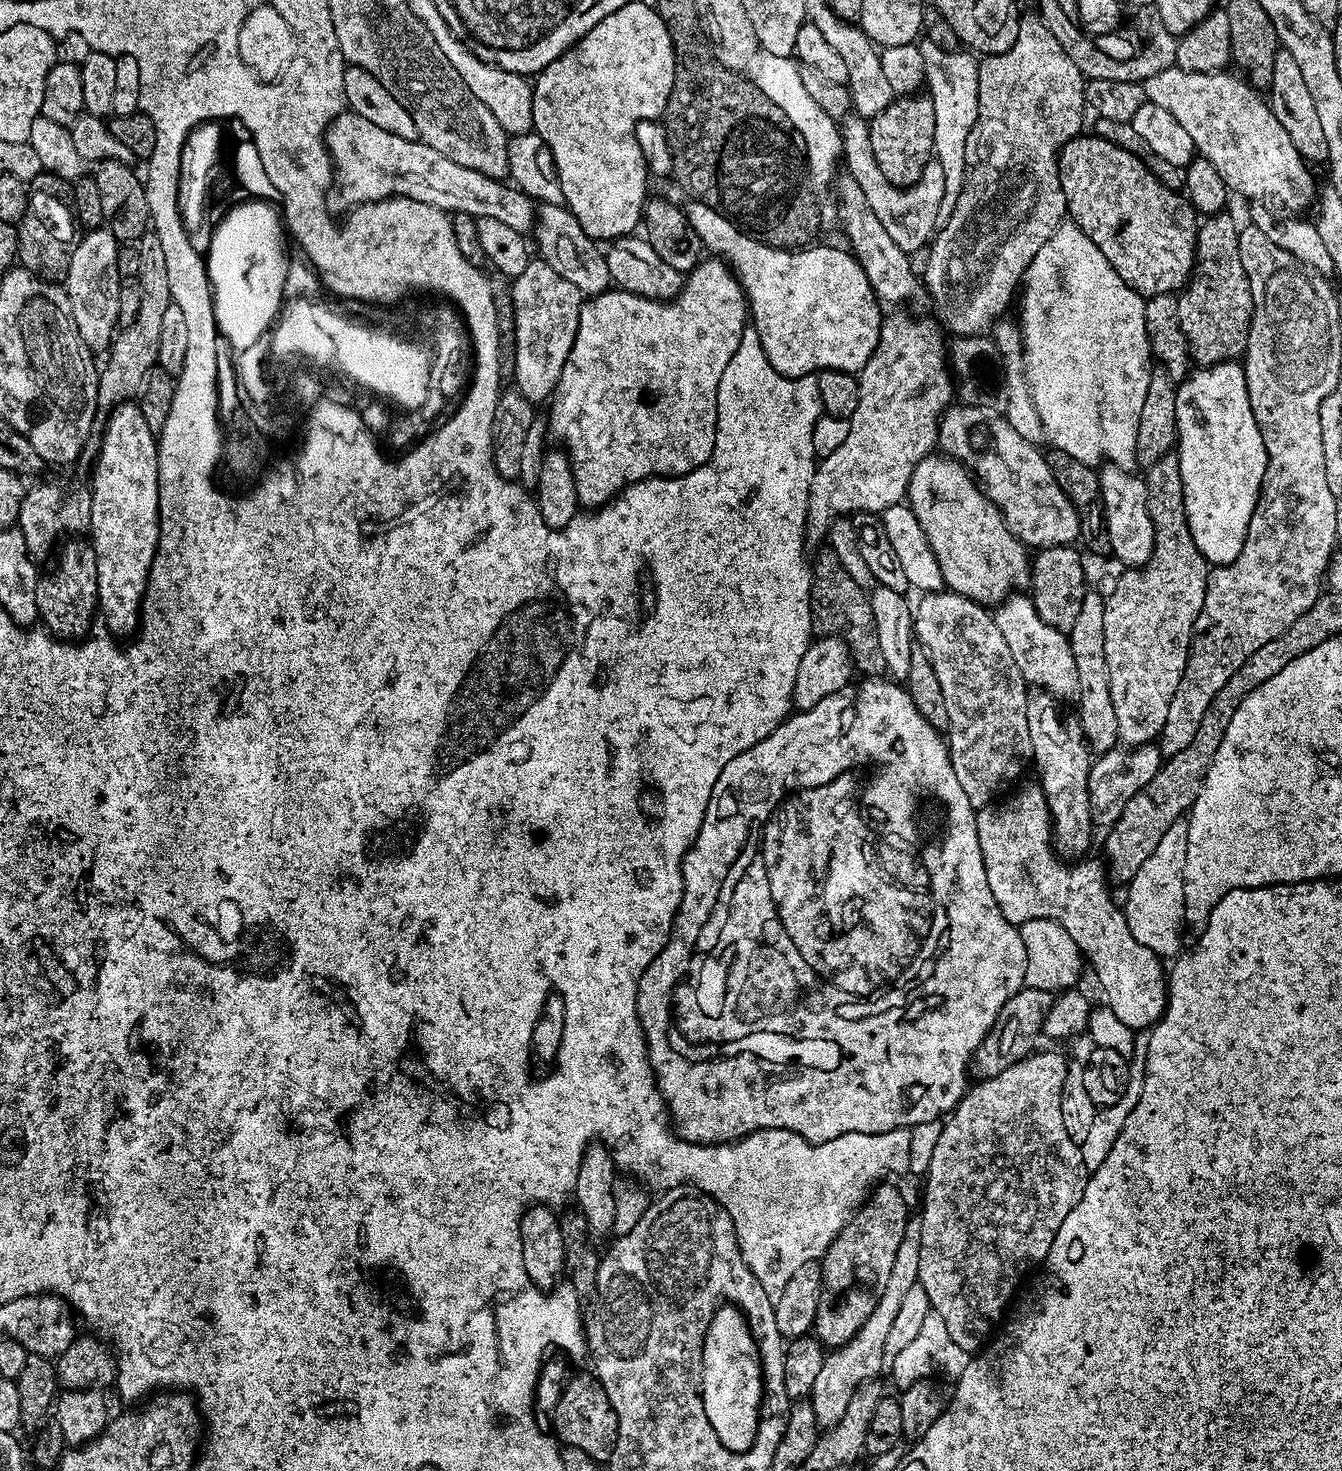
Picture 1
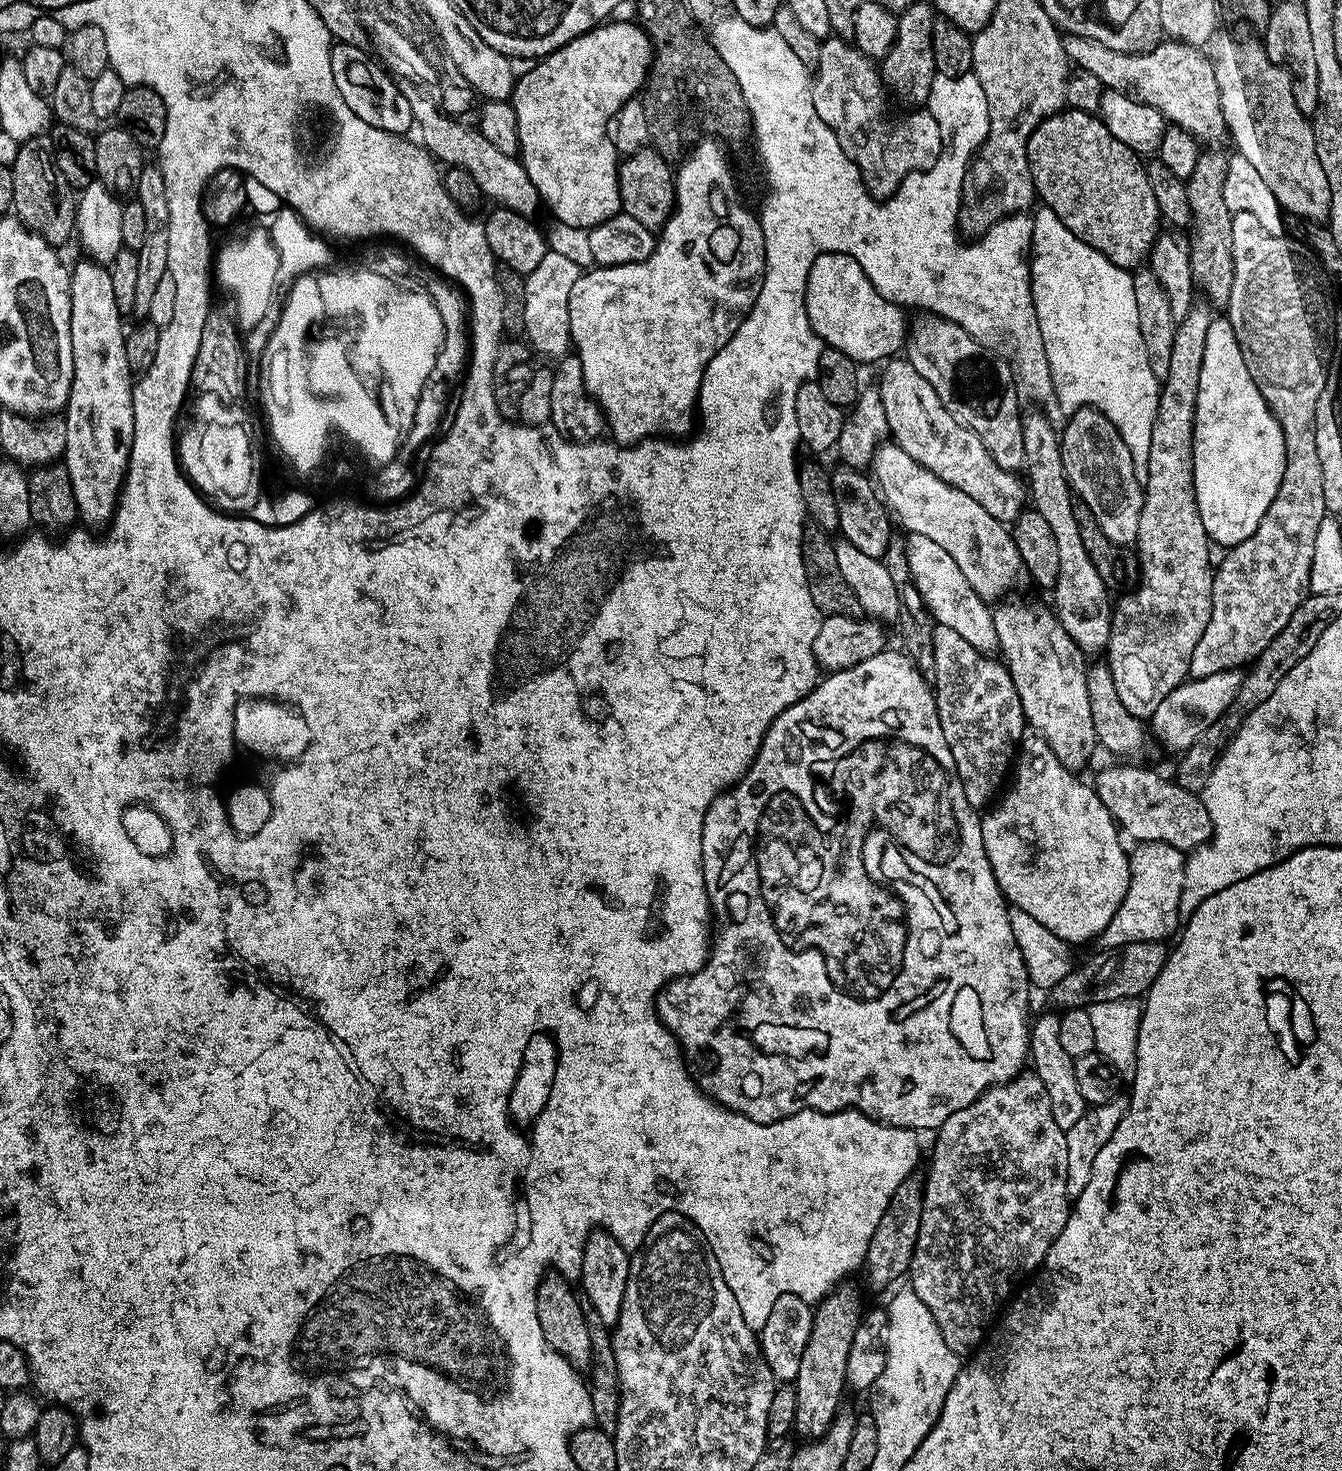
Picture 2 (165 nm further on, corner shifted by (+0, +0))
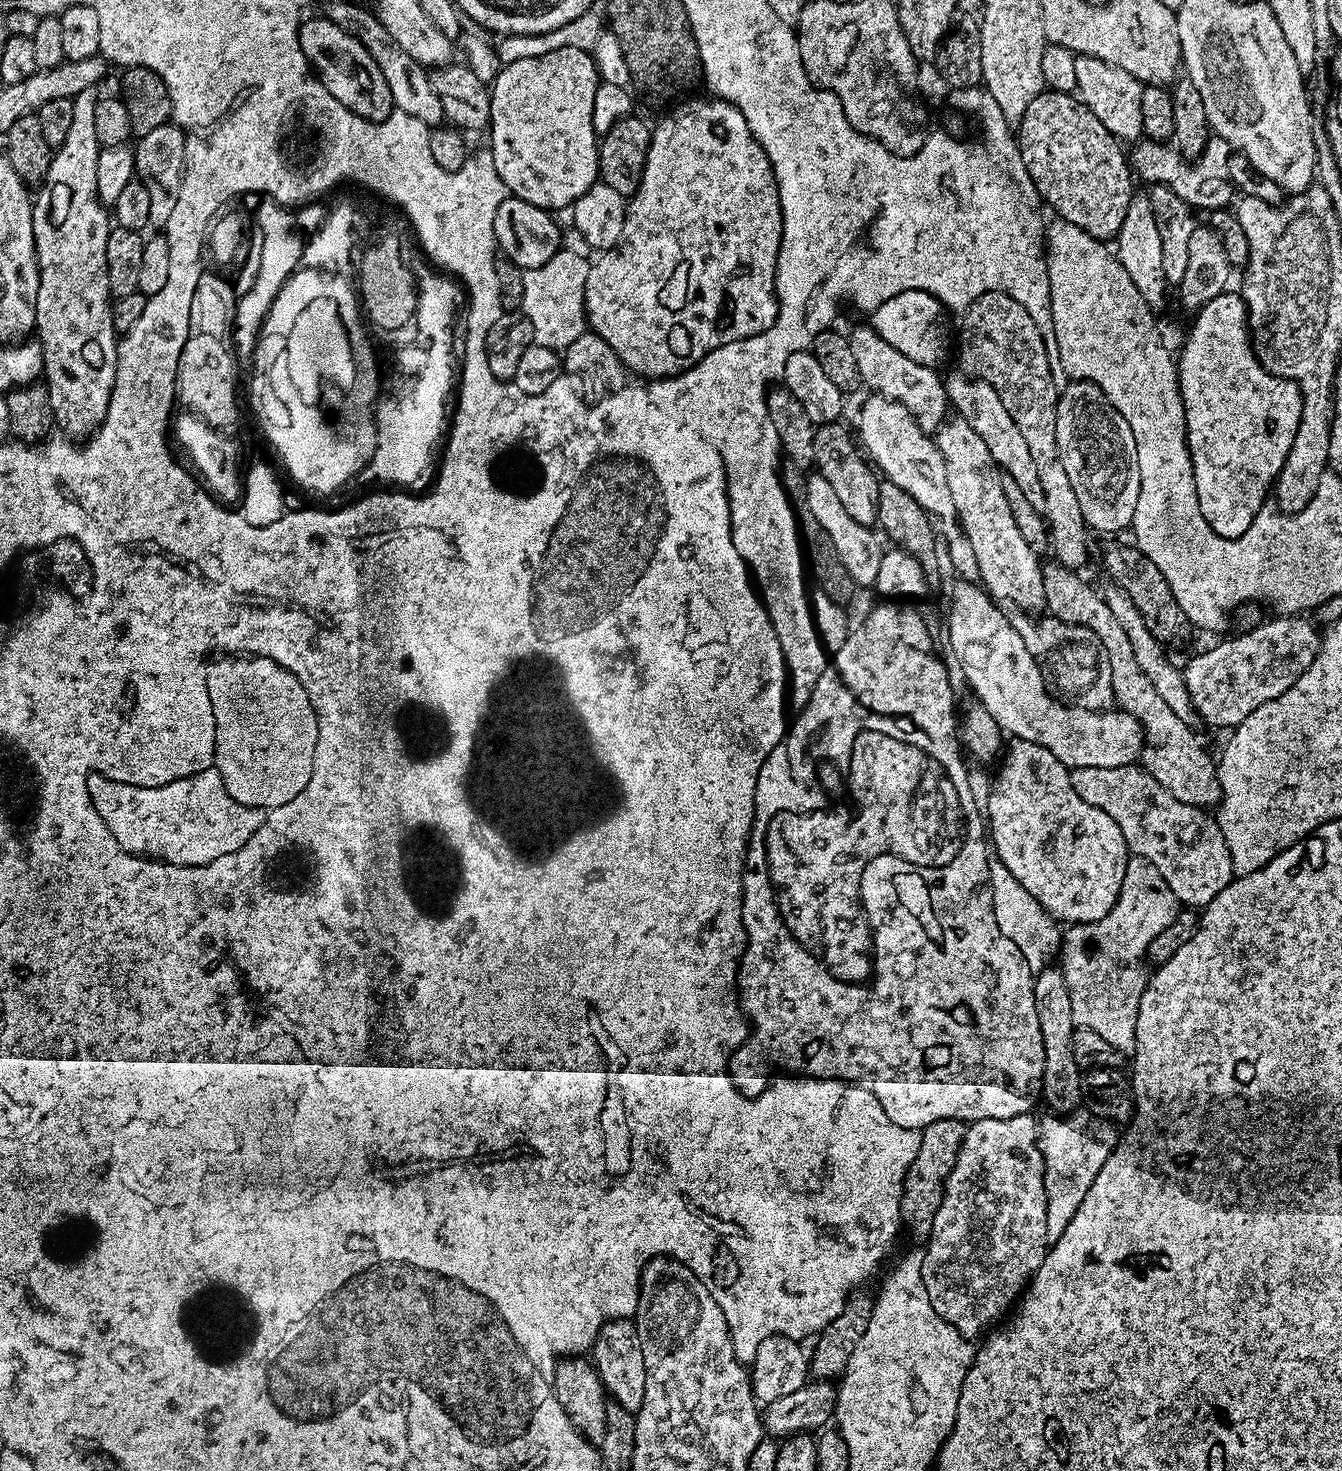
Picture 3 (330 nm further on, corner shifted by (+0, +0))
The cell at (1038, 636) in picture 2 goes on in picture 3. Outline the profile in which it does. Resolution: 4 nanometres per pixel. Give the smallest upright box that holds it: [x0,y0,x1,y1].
[934,415,1044,614]

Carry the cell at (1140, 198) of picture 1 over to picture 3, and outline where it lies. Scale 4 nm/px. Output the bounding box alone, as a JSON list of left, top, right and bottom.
[1018,90,1134,241]

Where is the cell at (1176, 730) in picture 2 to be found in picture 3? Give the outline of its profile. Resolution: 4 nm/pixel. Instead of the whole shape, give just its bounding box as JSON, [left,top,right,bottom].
[1183,614,1321,730]

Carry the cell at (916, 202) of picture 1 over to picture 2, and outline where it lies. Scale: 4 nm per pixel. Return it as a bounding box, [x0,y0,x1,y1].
[811,38,944,198]

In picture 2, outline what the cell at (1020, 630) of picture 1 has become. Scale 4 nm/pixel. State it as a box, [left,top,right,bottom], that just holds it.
[870,442,1021,601]

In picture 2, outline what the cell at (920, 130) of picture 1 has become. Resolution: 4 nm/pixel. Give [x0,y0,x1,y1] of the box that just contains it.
[878,2,938,106]

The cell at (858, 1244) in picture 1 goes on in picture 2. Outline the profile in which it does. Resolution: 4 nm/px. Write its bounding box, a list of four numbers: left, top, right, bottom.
[795,1287,862,1442]

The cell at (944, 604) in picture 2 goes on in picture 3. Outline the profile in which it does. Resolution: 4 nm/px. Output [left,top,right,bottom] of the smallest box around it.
[948,579,1144,770]

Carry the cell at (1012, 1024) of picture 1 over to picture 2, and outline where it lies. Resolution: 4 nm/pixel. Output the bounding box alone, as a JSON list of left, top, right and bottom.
[1050,940,1169,1008]

